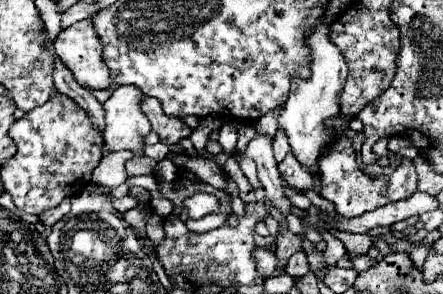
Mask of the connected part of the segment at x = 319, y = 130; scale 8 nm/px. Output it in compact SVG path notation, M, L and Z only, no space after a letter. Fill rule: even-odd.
M320 17L320 19L316 19L316 23L312 23L308 29L304 29L304 43L310 51L310 65L308 65L310 77L306 77L306 79L292 77L290 97L284 103L284 111L278 119L278 125L288 135L292 153L312 173L318 171L316 159L326 149L326 145L330 145L330 141L334 137L334 133L324 127L324 121L328 117L336 117L340 113L338 93L340 93L340 89L348 77L348 67L346 67L344 55L340 53L340 49L330 39L330 25L332 23L328 23L324 17Z

